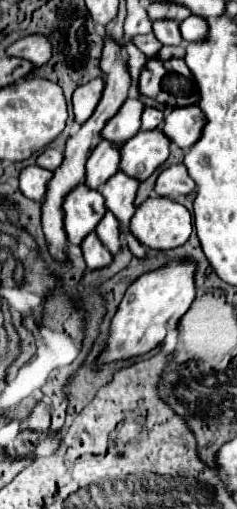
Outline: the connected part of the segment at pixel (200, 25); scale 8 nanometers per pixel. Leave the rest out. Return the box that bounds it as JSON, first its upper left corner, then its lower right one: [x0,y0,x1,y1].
[181,17,209,42]

